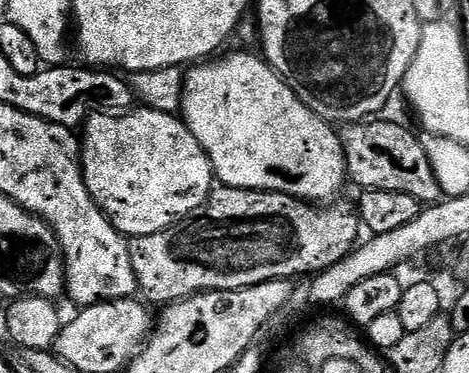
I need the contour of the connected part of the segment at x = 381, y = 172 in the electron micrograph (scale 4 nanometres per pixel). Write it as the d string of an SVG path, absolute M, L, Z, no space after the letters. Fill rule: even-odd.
M365 120L363 122L353 122L345 125L339 131L340 143L346 156L348 165L348 178L356 181L360 185L361 191L385 190L386 192L398 192L406 196L414 196L414 200L421 204L431 204L439 202L442 193L438 180L435 179L434 169L431 168L427 160L426 151L422 148L419 137L412 135L404 126L399 126L396 122L376 122L380 120Z

